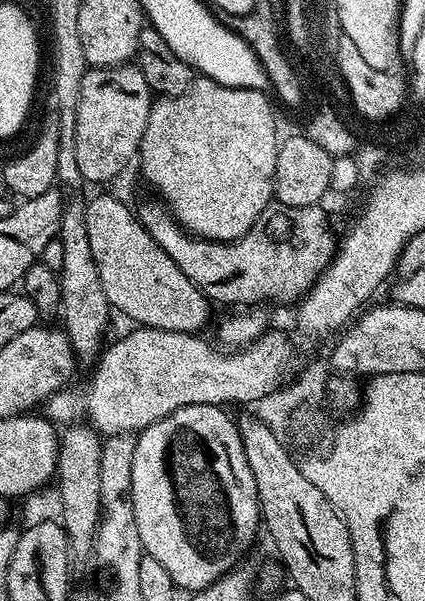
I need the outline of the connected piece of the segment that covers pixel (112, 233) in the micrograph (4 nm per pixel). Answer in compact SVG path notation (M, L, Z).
M113 195L92 196L86 205L91 254L102 281L103 292L114 312L122 311L134 324L175 333L201 333L209 323L210 300L163 253L163 249L139 222L134 208Z

